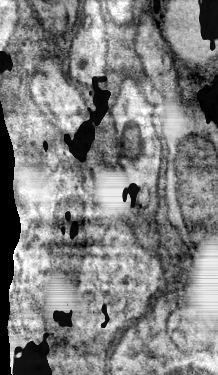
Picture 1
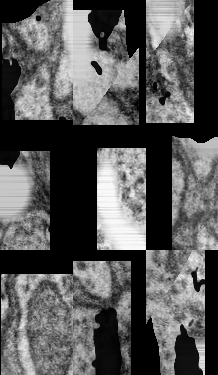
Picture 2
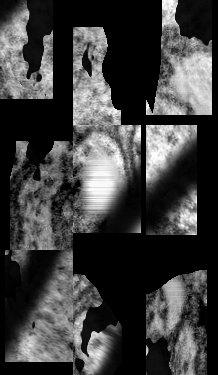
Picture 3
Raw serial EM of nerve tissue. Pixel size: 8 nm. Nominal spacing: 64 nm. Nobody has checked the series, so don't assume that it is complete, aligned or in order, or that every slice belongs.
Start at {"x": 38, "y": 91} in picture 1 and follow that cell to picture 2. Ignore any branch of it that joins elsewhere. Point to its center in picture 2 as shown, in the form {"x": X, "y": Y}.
{"x": 32, "y": 111}

